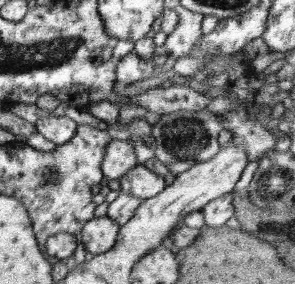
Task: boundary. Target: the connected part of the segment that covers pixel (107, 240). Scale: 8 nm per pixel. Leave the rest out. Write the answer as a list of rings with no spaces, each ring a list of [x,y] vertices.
[[[106,215],[89,220],[81,231],[80,242],[88,256],[101,254],[113,248],[118,238],[120,225]]]

